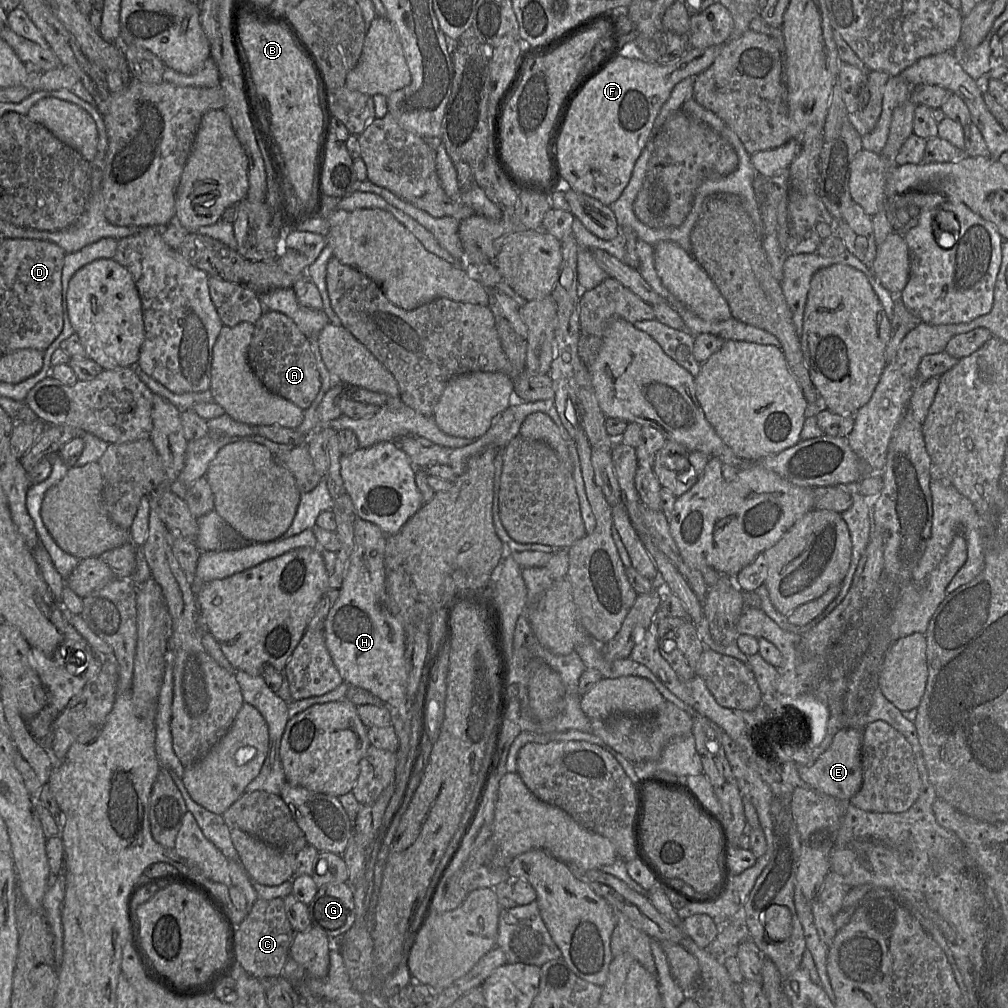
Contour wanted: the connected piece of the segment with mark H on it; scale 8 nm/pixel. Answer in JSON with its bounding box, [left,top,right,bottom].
[324,518,407,716]

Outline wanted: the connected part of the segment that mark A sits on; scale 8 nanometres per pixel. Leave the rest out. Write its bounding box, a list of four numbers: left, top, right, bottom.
[248,311,321,409]

